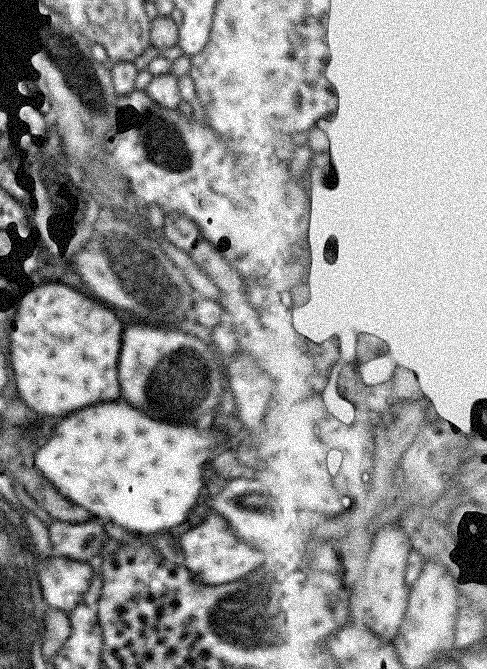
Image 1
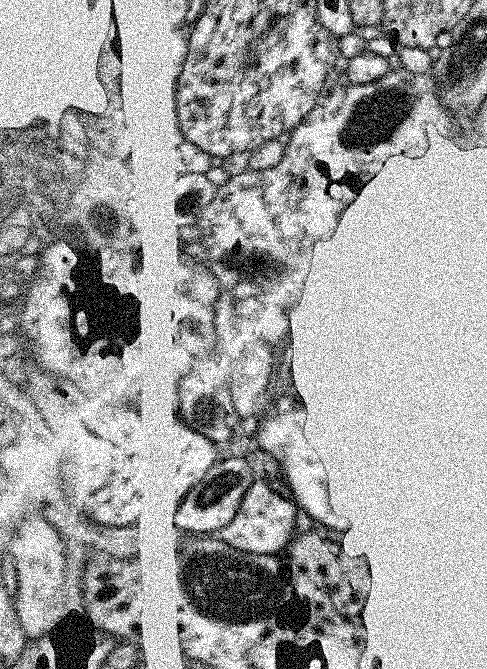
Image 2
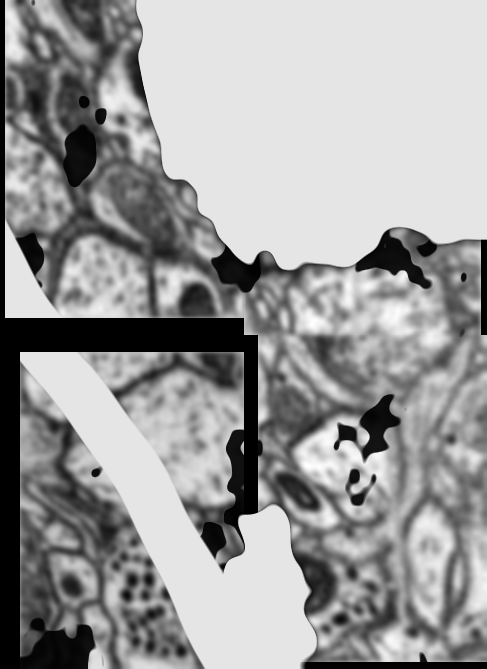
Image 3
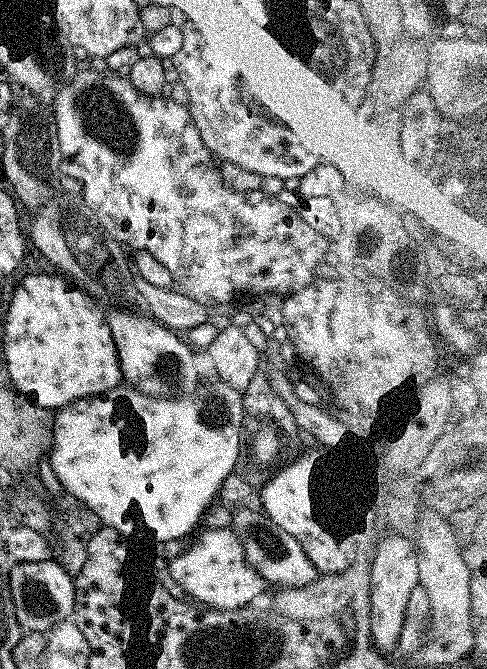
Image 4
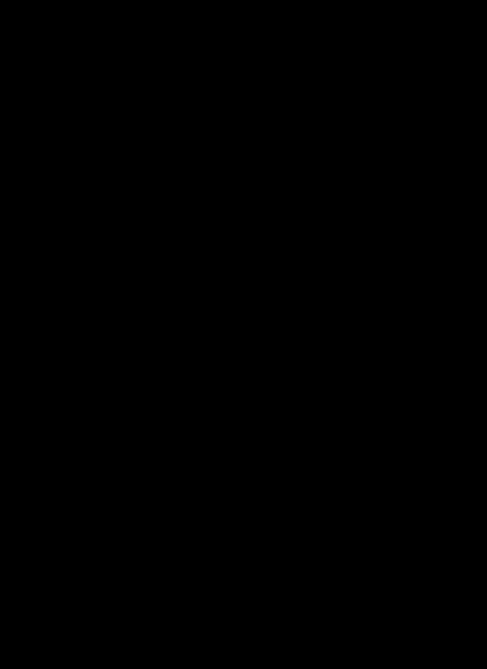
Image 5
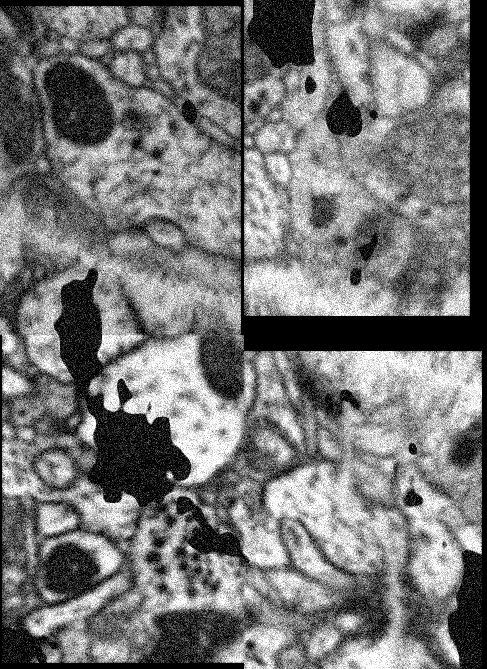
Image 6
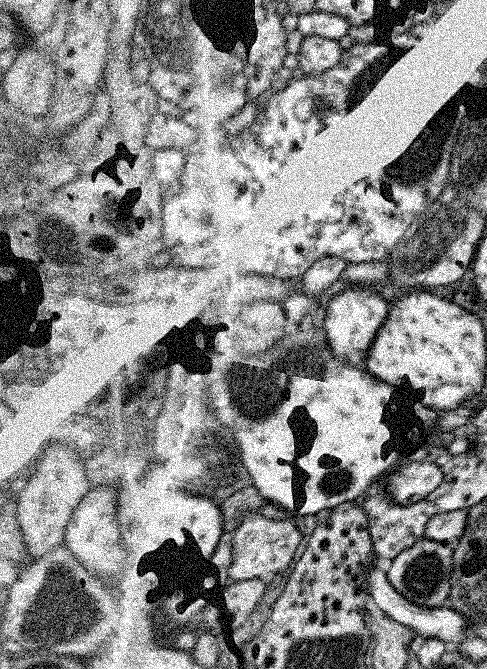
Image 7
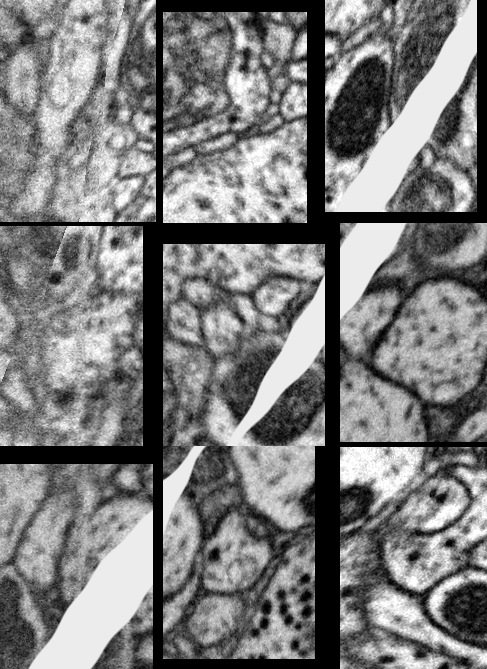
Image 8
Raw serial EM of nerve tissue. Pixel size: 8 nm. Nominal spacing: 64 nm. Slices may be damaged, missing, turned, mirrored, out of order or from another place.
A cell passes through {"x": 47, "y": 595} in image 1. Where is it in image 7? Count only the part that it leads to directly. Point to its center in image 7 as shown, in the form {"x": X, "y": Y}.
{"x": 422, "y": 571}

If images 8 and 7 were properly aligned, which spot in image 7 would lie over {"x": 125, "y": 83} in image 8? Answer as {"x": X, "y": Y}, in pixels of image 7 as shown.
{"x": 141, "y": 41}

